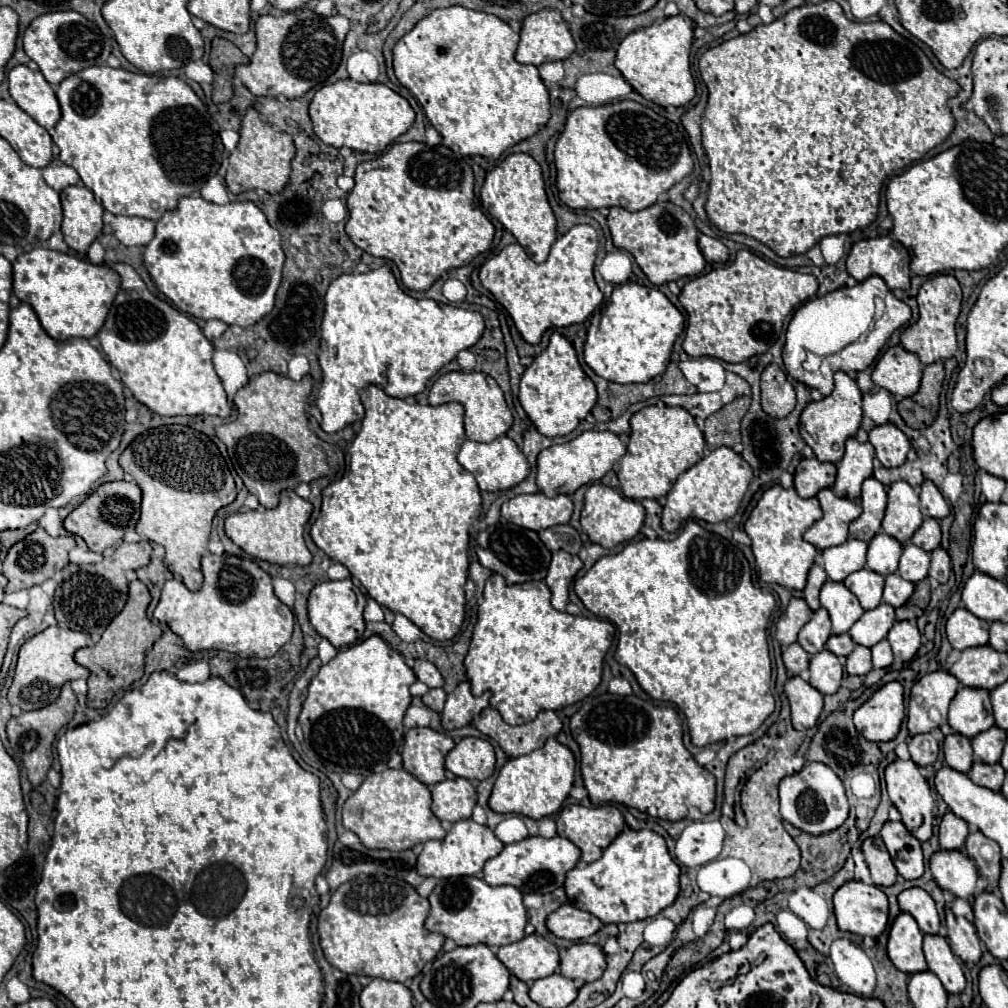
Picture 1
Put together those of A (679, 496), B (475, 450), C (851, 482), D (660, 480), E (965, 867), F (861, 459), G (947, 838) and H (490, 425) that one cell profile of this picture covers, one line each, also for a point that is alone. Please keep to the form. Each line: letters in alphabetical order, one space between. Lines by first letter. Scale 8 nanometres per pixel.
A
B
C F
D
E
G
H

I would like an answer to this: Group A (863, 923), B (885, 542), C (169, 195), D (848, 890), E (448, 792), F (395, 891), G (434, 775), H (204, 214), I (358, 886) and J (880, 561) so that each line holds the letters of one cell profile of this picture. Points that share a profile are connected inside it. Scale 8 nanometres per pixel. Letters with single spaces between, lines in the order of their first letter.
A D
B J
C
E
F I
G
H

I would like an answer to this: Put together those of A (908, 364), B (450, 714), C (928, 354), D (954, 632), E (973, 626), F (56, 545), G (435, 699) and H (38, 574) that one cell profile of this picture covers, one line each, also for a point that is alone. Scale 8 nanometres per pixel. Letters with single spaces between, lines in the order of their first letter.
A
B
C
D E
F H
G

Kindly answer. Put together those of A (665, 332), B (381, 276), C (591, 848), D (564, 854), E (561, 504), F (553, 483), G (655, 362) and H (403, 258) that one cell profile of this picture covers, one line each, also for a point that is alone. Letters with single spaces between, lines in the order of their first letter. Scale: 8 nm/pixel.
A G
B
C
D
E
F
H

